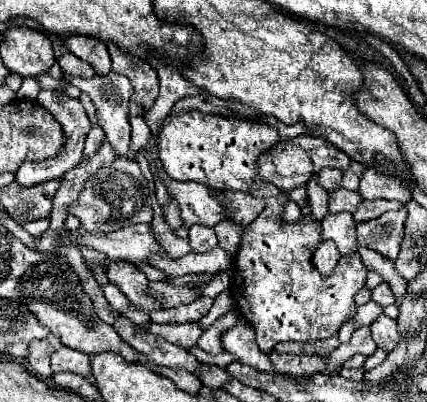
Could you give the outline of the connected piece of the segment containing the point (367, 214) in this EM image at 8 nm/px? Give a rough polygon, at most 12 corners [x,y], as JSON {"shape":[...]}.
{"shape":[[362,200],[353,214],[357,223],[378,218],[404,205],[397,201]]}

